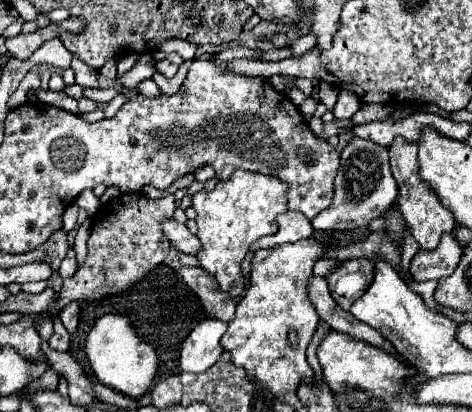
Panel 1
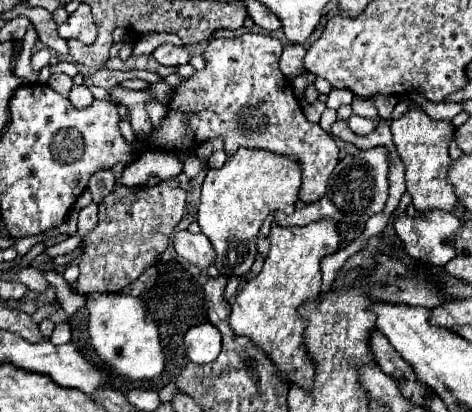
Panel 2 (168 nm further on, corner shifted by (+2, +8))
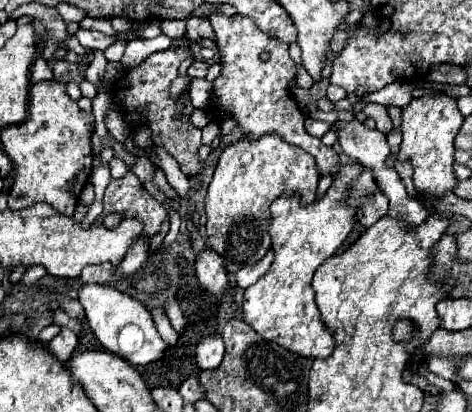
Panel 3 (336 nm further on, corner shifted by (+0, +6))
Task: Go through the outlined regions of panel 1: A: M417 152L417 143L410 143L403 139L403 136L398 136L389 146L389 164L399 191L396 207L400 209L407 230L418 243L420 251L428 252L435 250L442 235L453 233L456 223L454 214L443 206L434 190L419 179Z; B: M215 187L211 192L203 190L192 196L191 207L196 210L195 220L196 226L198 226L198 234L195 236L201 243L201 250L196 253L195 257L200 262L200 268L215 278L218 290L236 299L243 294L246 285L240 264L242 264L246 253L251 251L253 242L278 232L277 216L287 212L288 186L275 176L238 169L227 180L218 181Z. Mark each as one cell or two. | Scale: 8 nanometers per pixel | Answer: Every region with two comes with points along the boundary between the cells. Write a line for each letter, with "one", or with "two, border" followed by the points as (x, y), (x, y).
A: one
B: one

